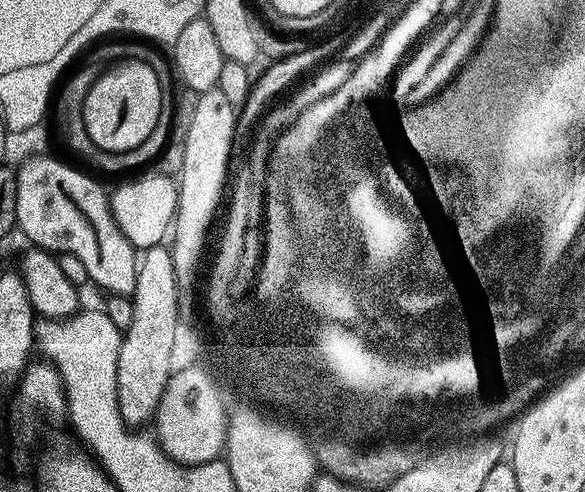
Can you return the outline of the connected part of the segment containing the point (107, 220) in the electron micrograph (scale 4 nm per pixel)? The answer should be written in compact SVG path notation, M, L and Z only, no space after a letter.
M28 155L16 169L16 224L19 232L29 237L38 249L47 249L53 255L69 253L82 261L88 272L87 280L101 285L109 294L131 294L136 283L138 253L116 225L109 205L109 194L92 177L80 169L67 165L51 155Z

